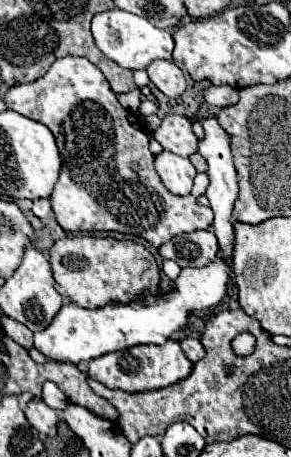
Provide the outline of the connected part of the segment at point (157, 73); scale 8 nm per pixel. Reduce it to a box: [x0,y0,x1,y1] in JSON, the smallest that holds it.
[146,60,186,98]

